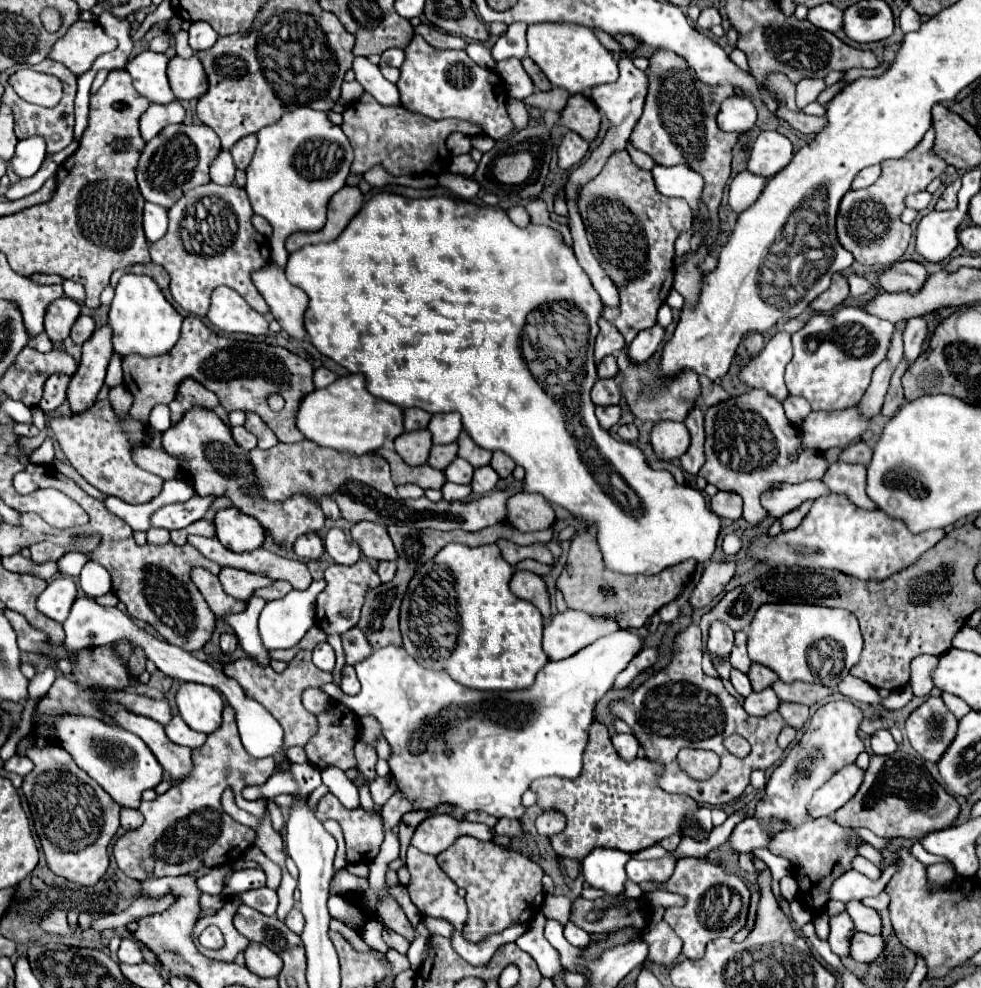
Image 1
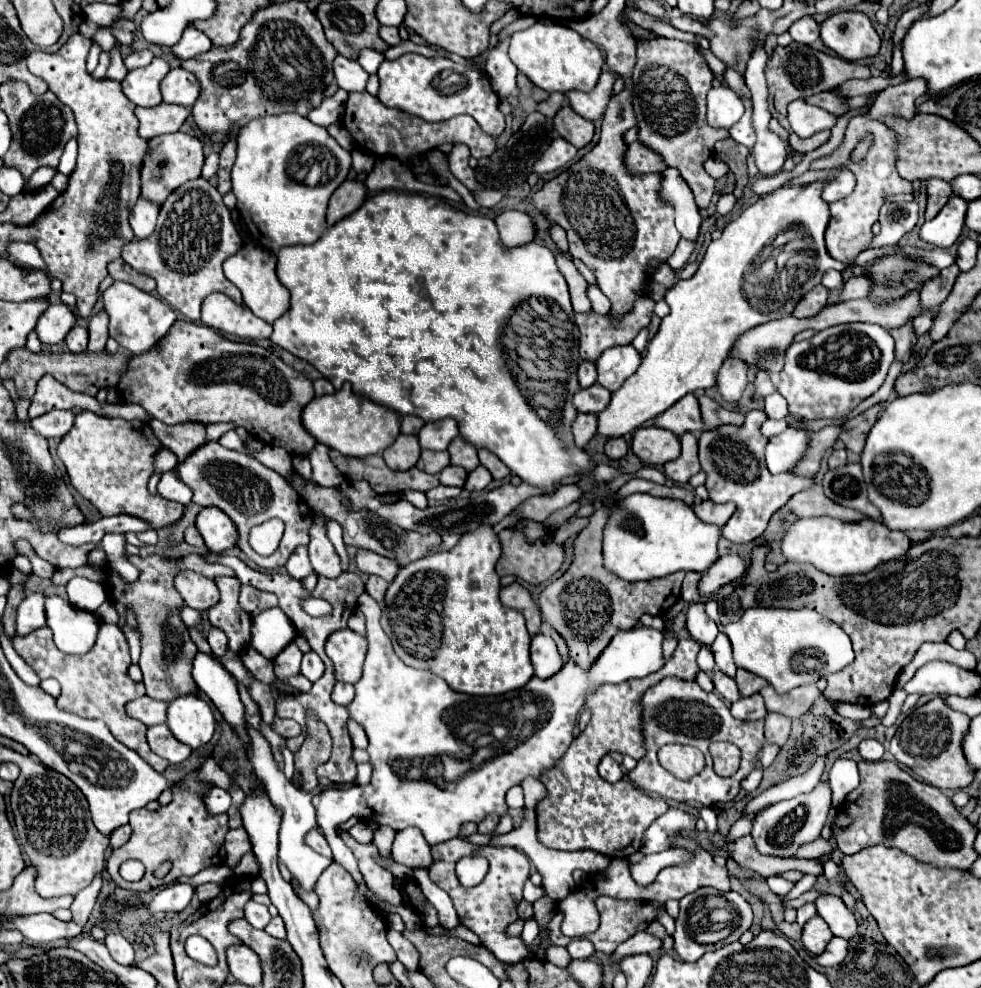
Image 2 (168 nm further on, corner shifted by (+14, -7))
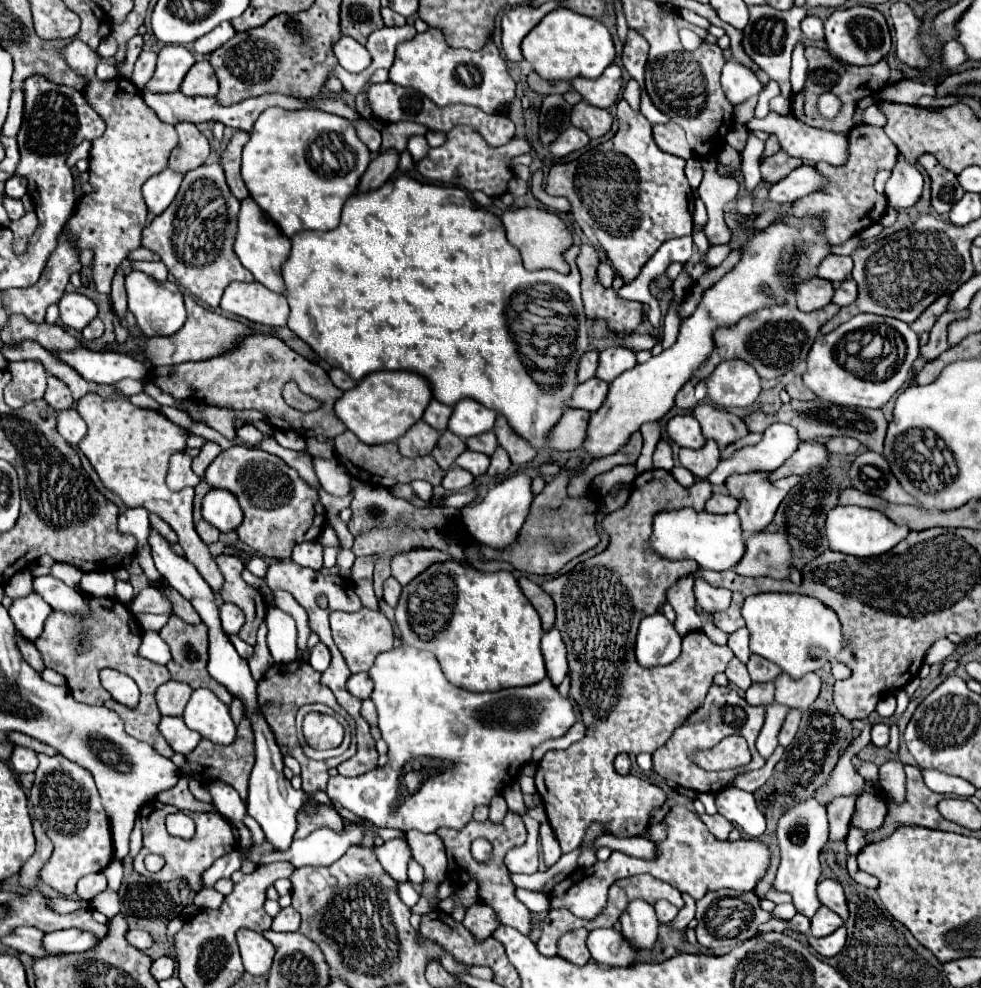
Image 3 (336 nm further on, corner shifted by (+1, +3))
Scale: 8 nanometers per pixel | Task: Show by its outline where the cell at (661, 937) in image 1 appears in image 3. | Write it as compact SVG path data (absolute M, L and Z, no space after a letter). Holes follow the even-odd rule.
M658 900L658 902L654 904L654 910L656 910L656 916L658 916L658 922L662 922L662 924L672 922L672 920L676 918L676 914L678 914L678 908L672 906L672 904L666 902L666 900Z

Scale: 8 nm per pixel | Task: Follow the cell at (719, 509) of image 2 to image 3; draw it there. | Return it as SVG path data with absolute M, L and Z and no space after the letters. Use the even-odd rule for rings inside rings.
M712 494L712 498L706 502L706 510L712 514L728 514L736 512L740 506L738 498L726 496L726 494Z

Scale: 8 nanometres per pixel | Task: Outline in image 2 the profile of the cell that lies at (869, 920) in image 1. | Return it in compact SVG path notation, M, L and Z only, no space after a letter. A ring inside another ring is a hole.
M821 894L815 900L815 908L817 908L817 914L829 924L833 936L841 936L841 938L853 938L855 936L855 932L857 932L855 916L843 904L843 900L839 896Z

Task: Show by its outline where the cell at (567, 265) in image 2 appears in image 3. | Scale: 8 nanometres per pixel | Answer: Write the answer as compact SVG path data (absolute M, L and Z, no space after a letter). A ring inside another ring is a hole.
M600 262L598 264L598 270L596 270L596 278L598 278L598 282L604 286L604 288L610 288L612 286L612 278L614 278L614 268L610 266L610 264L606 264L606 262Z

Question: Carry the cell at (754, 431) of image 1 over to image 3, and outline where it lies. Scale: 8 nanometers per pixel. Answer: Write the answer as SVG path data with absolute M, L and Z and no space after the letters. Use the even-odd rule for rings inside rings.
M750 472L750 474L730 474L726 478L726 488L728 492L738 498L740 504L738 506L738 516L740 516L740 524L742 524L742 530L746 534L756 534L756 532L762 532L774 518L776 514L776 508L780 506L780 502L784 500L784 496L802 482L802 476L786 476L786 478L780 478L780 480L770 480L770 472Z

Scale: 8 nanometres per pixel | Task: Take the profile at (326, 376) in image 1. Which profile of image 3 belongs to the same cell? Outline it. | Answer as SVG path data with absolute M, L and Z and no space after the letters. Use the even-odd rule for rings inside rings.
M332 368L328 374L330 374L330 380L334 382L334 386L340 388L340 390L350 390L350 388L356 386L356 380L352 380L352 378L350 378L344 370L340 370L340 368Z

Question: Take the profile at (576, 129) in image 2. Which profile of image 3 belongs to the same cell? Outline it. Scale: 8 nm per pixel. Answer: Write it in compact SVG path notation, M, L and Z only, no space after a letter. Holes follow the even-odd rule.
M578 102L572 108L572 124L582 128L590 138L600 138L610 130L612 116L608 110L590 106L586 102Z

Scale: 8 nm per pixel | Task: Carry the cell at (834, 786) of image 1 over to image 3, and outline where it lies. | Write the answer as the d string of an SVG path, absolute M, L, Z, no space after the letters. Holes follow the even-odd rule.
M808 798L806 802L798 802L784 810L784 814L778 818L776 826L776 838L780 848L780 866L776 872L774 888L782 892L790 892L792 900L796 904L796 910L804 916L816 914L816 910L822 906L816 886L820 878L820 850L828 840L828 812L826 806L820 804L816 798Z

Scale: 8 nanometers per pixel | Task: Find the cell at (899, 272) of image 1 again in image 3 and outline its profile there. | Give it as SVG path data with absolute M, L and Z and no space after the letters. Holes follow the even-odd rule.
M848 278L848 280L844 280L844 282L840 284L840 288L836 290L832 302L838 304L838 306L848 306L848 304L852 304L852 302L856 300L856 292L858 292L856 282L854 282L852 278Z

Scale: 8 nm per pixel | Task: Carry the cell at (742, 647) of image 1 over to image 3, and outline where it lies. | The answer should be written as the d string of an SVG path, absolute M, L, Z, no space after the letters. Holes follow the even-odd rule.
M740 628L736 632L732 632L728 636L728 646L730 650L734 652L734 656L746 664L748 662L748 656L750 656L750 650L748 650L748 630L746 628Z

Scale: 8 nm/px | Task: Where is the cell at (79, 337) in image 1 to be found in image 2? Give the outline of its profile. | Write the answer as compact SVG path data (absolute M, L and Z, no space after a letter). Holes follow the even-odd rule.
M73 326L71 332L67 334L65 342L67 342L67 346L69 346L71 352L83 352L83 350L87 350L87 342L89 342L87 328L83 328L83 326Z

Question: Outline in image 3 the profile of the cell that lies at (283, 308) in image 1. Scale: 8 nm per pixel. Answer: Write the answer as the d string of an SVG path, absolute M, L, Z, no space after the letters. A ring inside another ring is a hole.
M250 196L242 200L240 212L238 212L238 234L234 242L234 252L240 258L242 266L250 270L260 284L264 284L268 290L276 294L286 292L282 266L290 254L290 240L278 230L278 226L274 226L274 222L270 222L270 218L266 218L266 214L262 214L260 206Z

